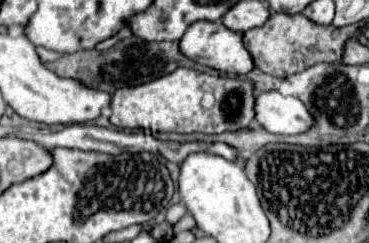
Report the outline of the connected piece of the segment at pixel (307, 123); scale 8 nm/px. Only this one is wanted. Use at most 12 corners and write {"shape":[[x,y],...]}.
{"shape":[[256,96],[256,120],[272,134],[316,124],[298,98]]}

